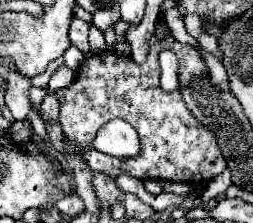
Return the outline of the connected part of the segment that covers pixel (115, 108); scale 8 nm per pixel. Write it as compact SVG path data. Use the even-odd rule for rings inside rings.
M166 36L164 40L156 40L152 38L150 42L150 52L144 64L136 64L132 62L130 54L118 54L112 50L104 50L98 54L90 54L78 68L76 78L70 86L56 90L56 96L60 100L60 124L64 134L68 136L68 140L72 140L76 146L80 146L80 150L84 150L84 158L88 162L88 166L92 170L104 170L104 174L112 174L112 176L120 176L120 174L128 174L132 178L138 180L146 180L146 178L154 178L154 180L172 180L172 182L188 182L188 184L204 184L212 178L216 178L224 168L226 168L226 158L216 142L216 136L194 118L194 114L188 110L188 106L182 100L182 90L186 86L190 86L196 78L208 78L208 66L206 60L202 58L202 54L190 46L190 44L180 44L176 42L172 36ZM162 50L172 50L178 56L178 80L180 80L180 88L174 92L164 92L160 86L160 62L158 62L158 54ZM112 118L122 118L126 122L130 122L138 136L140 136L140 154L134 158L118 158L118 156L110 156L104 152L98 152L92 142L96 138L96 132L104 126L104 122L110 122Z

